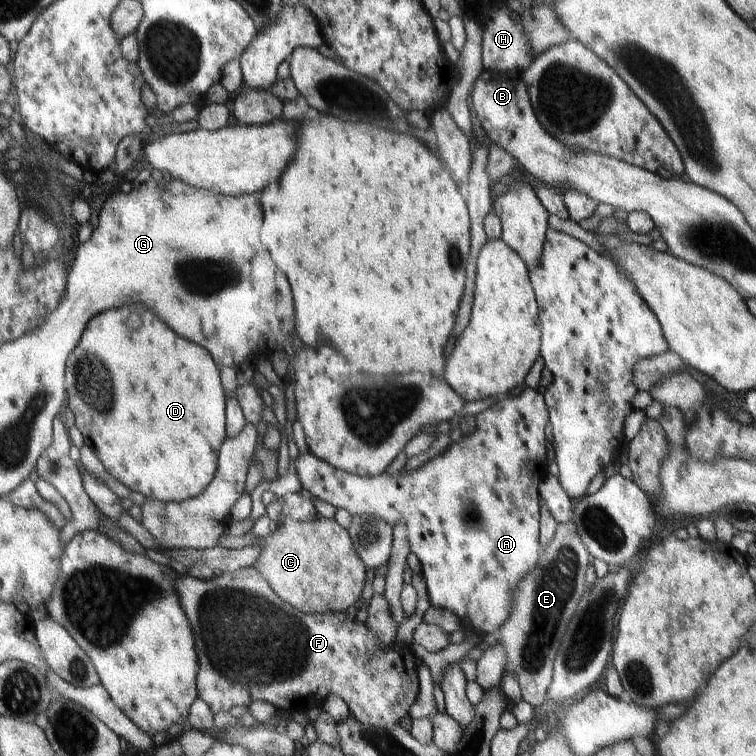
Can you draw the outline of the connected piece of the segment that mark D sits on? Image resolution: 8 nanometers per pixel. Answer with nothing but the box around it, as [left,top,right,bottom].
[65,303,227,503]

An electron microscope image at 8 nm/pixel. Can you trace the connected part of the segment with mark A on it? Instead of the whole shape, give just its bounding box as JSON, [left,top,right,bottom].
[294,387,549,636]

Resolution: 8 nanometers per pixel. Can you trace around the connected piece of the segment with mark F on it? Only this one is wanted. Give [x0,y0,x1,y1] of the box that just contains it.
[174,567,420,728]

